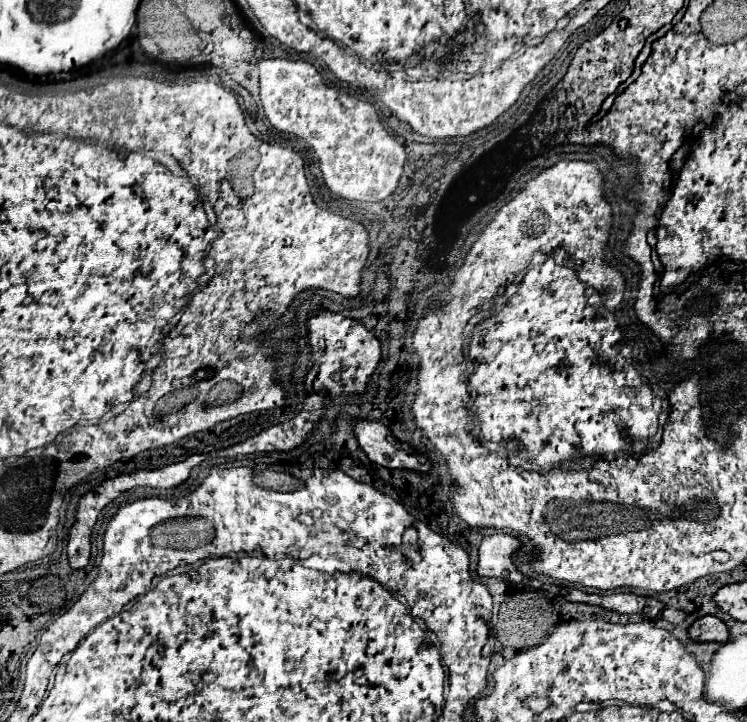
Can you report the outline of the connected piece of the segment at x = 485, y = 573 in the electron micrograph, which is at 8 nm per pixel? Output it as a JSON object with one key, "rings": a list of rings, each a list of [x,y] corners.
{"rings":[[[489,534],[481,540],[479,546],[479,564],[477,574],[481,578],[503,578],[507,572],[515,580],[513,586],[523,583],[525,576],[519,574],[513,566],[511,554],[521,546],[521,542],[509,534]]]}

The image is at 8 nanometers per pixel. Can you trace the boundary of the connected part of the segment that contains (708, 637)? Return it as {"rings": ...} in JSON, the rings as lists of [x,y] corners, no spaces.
{"rings":[[[701,616],[691,624],[689,638],[695,642],[725,642],[729,638],[729,630],[719,618]]]}

